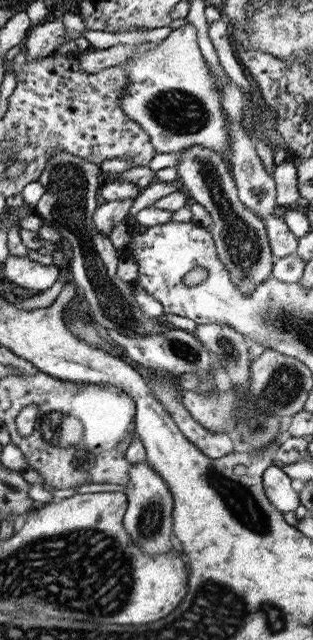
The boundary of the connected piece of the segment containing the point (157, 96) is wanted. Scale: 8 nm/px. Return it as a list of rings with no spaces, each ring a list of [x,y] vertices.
[[[192,24],[172,30],[154,49],[128,59],[122,70],[126,76],[118,108],[140,125],[157,154],[175,154],[180,149],[200,145],[227,161],[229,136],[227,118],[220,107],[219,86],[202,59]]]

